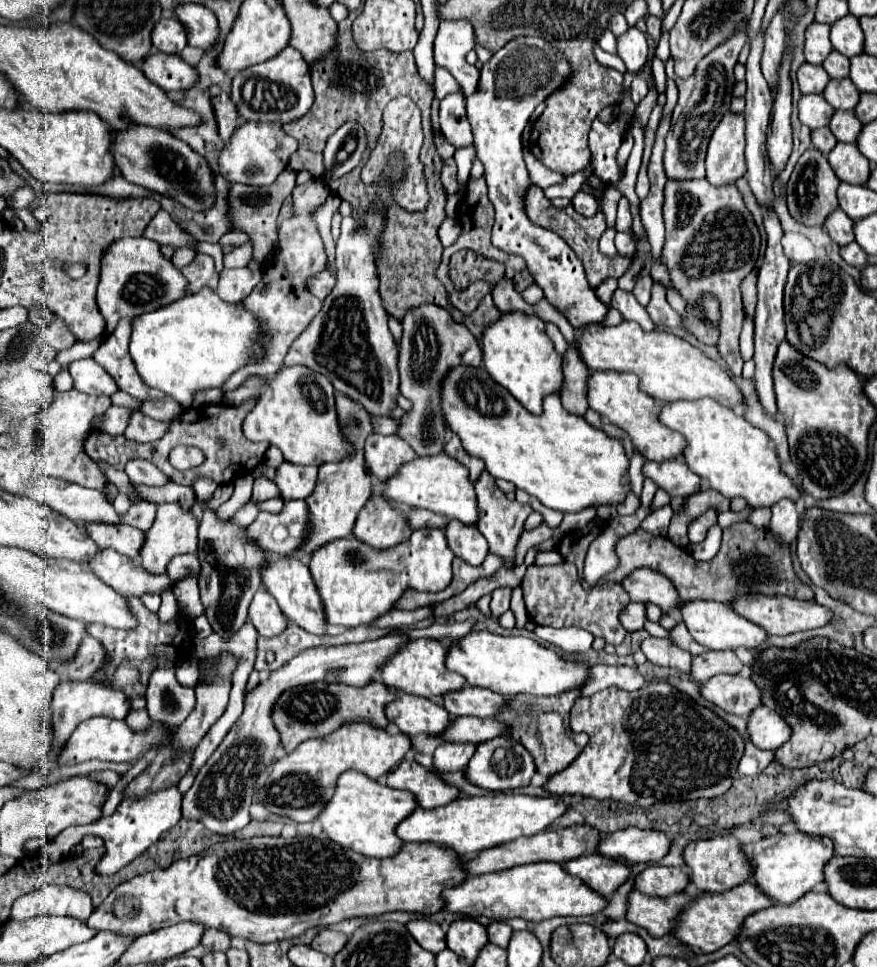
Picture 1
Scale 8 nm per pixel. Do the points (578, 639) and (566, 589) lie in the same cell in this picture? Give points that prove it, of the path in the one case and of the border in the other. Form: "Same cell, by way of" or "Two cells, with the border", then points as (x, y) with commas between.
Two cells, with the border (537, 625), (552, 626), (553, 628), (582, 628), (583, 630), (588, 630), (591, 634), (593, 634), (594, 637)

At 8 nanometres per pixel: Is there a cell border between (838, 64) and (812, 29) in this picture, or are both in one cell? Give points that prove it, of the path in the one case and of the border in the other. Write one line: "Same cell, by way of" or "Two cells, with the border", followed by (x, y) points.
Two cells, with the border (821, 65), (824, 62), (824, 59), (827, 58), (827, 56), (829, 56), (829, 54), (834, 49)

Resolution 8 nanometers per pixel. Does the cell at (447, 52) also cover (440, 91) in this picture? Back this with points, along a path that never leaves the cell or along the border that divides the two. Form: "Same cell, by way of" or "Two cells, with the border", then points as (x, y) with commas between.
Two cells, with the border (436, 65), (442, 66), (451, 72), (453, 78), (461, 86), (462, 92)

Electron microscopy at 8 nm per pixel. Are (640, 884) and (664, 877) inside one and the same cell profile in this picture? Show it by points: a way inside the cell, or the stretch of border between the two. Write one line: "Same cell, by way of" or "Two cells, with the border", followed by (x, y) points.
Same cell, by way of (664, 883)

